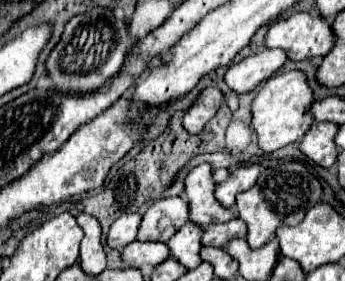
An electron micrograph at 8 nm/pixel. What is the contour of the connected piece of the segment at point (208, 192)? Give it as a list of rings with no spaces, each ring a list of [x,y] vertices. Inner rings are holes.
[[[202,162],[200,166],[192,168],[186,176],[186,194],[190,202],[190,220],[208,226],[210,222],[228,222],[234,218],[232,208],[222,206],[216,196],[216,182],[212,176],[212,166]]]

